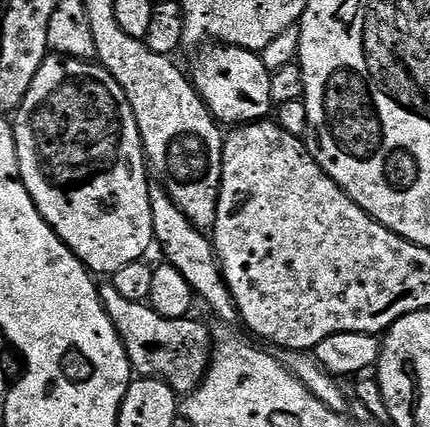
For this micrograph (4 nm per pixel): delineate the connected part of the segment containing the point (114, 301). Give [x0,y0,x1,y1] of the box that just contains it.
[99,283,213,395]

